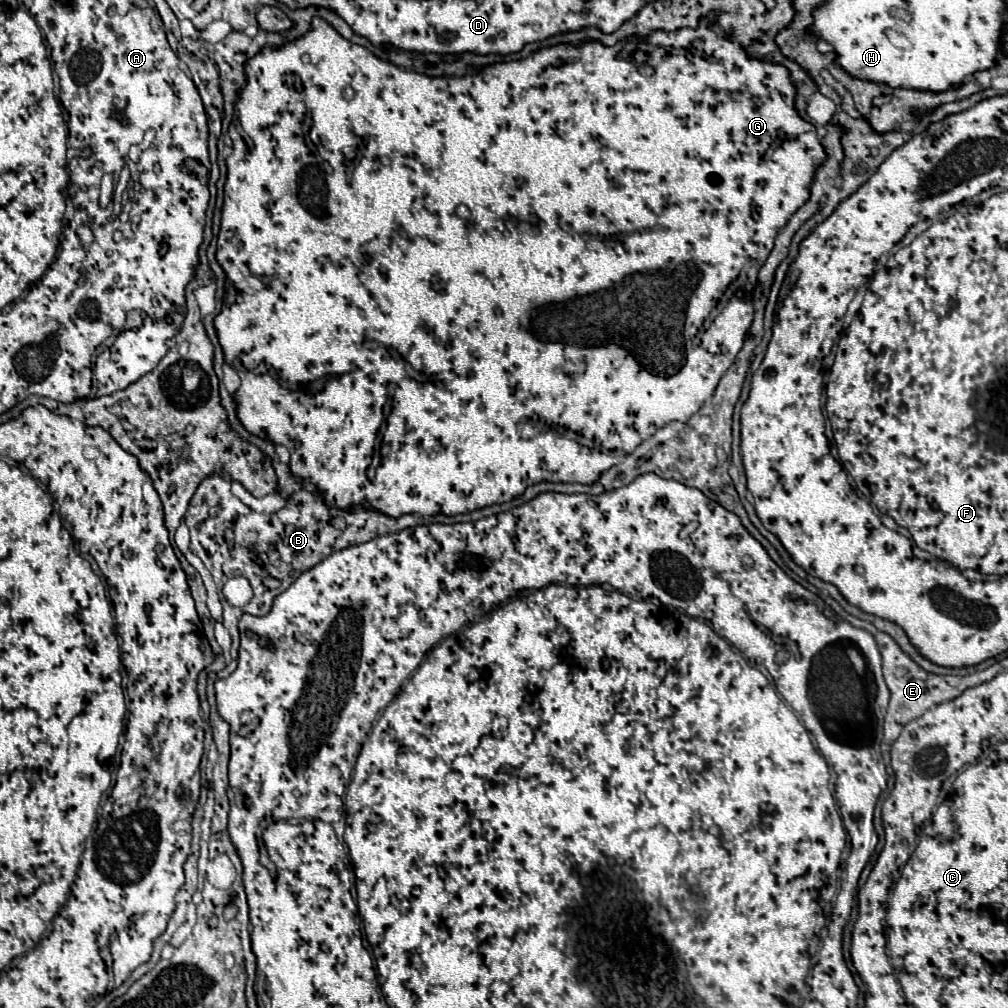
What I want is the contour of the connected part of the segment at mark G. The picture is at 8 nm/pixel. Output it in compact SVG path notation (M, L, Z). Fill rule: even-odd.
M711 12L703 14L699 20L699 26L683 26L673 32L655 30L647 38L639 40L637 44L623 46L623 42L619 42L613 48L597 40L587 40L579 46L557 44L557 46L541 48L523 60L497 62L497 64L477 68L473 74L451 76L451 78L447 76L433 78L427 74L419 74L415 70L401 70L393 62L377 58L367 48L351 44L319 16L311 20L307 34L303 34L301 38L293 42L285 42L281 46L265 46L253 58L249 58L243 64L245 86L237 92L235 118L243 134L251 140L251 144L245 142L243 148L235 148L233 150L235 156L229 156L225 160L227 180L225 180L225 196L223 196L223 210L221 210L221 230L217 236L219 250L215 254L219 266L223 268L223 272L227 274L227 278L233 282L237 290L237 300L235 304L229 306L229 310L221 310L213 320L219 344L223 348L225 364L231 366L241 378L241 386L233 394L233 398L237 404L237 418L243 424L243 428L249 434L263 438L275 446L285 446L291 452L291 462L289 462L291 474L303 480L305 484L307 482L313 484L329 508L353 510L353 506L367 502L373 510L385 516L391 516L391 518L399 518L405 514L453 516L453 514L473 512L473 510L479 510L491 504L501 504L515 496L521 496L527 486L543 482L543 480L595 484L603 472L607 472L611 466L625 460L619 456L631 454L643 440L653 436L659 428L671 422L687 422L713 396L721 376L727 372L727 368L733 364L735 356L739 354L745 342L745 336L747 336L747 328L751 326L751 320L753 320L751 296L753 296L757 272L765 264L767 256L771 254L777 232L809 200L815 170L827 160L827 152L821 140L817 138L817 128L811 122L803 120L795 108L797 86L791 80L791 72L783 64L779 66L767 60L759 60L755 56L751 58L749 52L741 44L733 42L727 34L719 36L709 22L713 16L715 14ZM347 86L355 90L355 96L349 100L343 96L343 90ZM305 122L311 124L309 136L311 136L311 142L315 144L315 152L311 152L305 144ZM459 204L465 204L469 208L471 216L467 220L455 214L455 208ZM281 378L283 378L283 384L293 386L289 388L289 396L281 396Z

